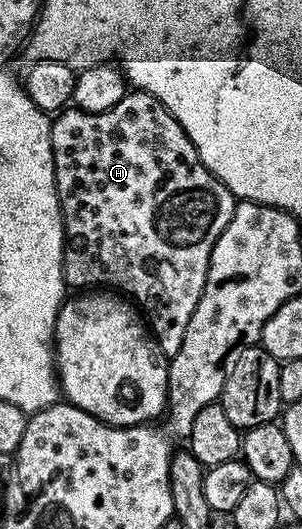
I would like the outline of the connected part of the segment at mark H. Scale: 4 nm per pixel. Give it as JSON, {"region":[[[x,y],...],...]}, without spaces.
{"region":[[[137,90],[127,91],[126,96],[120,98],[116,106],[112,106],[112,110],[104,110],[100,114],[81,112],[73,106],[67,108],[67,112],[60,113],[58,117],[55,115],[50,125],[54,181],[58,191],[58,204],[62,208],[62,274],[71,289],[90,290],[95,286],[105,286],[137,301],[141,311],[148,317],[148,327],[154,333],[160,350],[166,357],[172,357],[180,350],[180,345],[184,342],[184,330],[188,330],[188,322],[192,322],[192,314],[200,302],[200,294],[204,294],[210,255],[220,234],[234,216],[236,197],[230,193],[228,186],[224,186],[224,182],[216,179],[202,165],[196,146],[190,141],[188,134],[184,134],[180,122],[176,122],[171,112],[152,94]]]}

